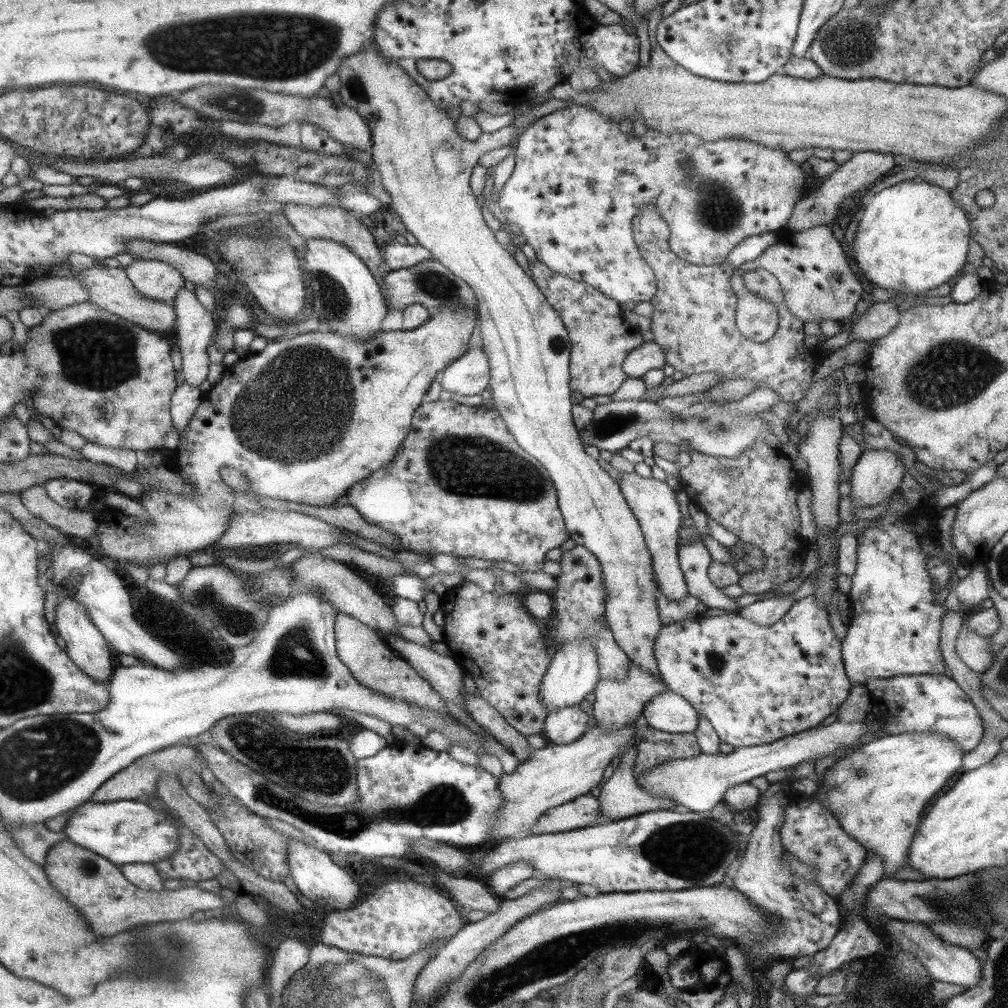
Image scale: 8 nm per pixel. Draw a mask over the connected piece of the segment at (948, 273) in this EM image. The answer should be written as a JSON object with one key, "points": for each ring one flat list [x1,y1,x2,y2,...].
{"points":[[905,180,897,184,883,184,886,188,877,188,874,194,871,194,870,198,866,202,866,207,864,208,864,214,860,226,856,228,856,236,854,244,852,244,852,249,854,249,856,264,860,267,860,270,865,274,865,276,873,283,874,288,880,286,880,288,886,288,887,290,892,289,894,291,899,291,903,293,906,292,928,292,932,288,936,288,941,284,946,284,952,278,952,276,957,277,964,268,964,264,968,262,967,256,970,248,971,230,970,230,970,219,968,219,968,213,954,203,954,199,950,197,950,192,942,186,934,186,934,184,929,183,926,180]]}

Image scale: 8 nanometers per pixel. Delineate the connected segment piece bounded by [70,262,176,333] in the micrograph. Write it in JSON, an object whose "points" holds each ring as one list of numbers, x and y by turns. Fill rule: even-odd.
{"points":[[96,262,92,268,76,272,76,274,70,274,70,276,76,277,86,287,86,291,90,293,90,300,88,301,98,304,102,309,112,314,121,316,156,333,168,332,176,324,174,304,171,305,166,303,166,301,154,300,142,295,134,287,134,283,130,281,122,266,111,268]]}

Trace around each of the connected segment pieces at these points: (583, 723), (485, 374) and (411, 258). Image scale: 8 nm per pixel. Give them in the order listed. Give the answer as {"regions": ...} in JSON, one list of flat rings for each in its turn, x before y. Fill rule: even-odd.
{"regions":[[[580,703,568,705,548,713,544,722,543,737,548,743,570,744,588,732,590,716,580,707]],[[482,346,468,347,460,358,454,359,440,374,443,394,482,395,490,381,488,354]],[[388,242,381,248,382,259,386,262,386,266,391,270,398,268,410,268,414,264,420,264,424,260,432,260,433,256,428,249,420,244,410,245,396,242]]]}

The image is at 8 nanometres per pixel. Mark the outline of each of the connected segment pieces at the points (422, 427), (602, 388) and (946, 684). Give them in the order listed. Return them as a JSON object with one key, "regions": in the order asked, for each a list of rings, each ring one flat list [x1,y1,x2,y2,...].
{"regions":[[[443,396,437,402,422,403,413,413,410,431,401,447,397,449,394,459,384,468,376,470,369,477,353,484,352,488,346,492,350,505,356,508,369,523,377,524,396,533,404,550,414,553,425,551,426,553,452,554,456,557,471,556,484,560,500,561,504,566,520,571,542,570,542,565,546,562,546,554,553,548,560,547,570,538,563,515,559,510,558,493,550,475,548,475,548,469,517,444,515,437,508,431,502,415,495,408,492,410,488,410,484,406,472,408,472,406,458,404,449,397]],[[540,259,530,262,529,267,534,282,562,317,569,332,571,390,582,393,585,398,602,395,611,397,628,378,623,372,624,359,634,348,644,344,640,330,626,321,620,303,590,284,554,272]],[[920,674,893,676,890,678,872,677,864,684,870,696,880,698,886,728,884,733,899,735,907,732,942,733,948,735,964,752,971,751,984,736,984,721,976,711,974,703,947,674]]]}

